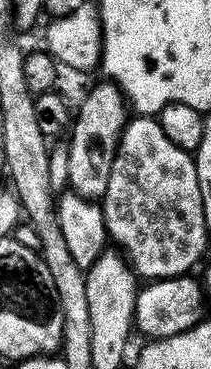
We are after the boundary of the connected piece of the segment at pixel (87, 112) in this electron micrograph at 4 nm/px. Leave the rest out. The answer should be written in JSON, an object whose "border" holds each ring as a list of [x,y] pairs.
{"border":[[[112,81],[102,82],[86,95],[79,111],[76,110],[70,130],[71,137],[67,141],[69,144],[68,186],[78,195],[92,201],[104,198],[108,189],[115,151],[128,116],[125,96],[118,84]]]}

